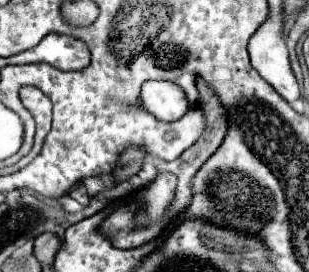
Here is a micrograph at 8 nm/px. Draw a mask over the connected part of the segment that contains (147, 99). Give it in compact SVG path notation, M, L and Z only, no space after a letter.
M149 80L141 88L139 104L145 112L153 114L157 120L173 122L183 118L191 102L187 100L183 88L171 80Z

